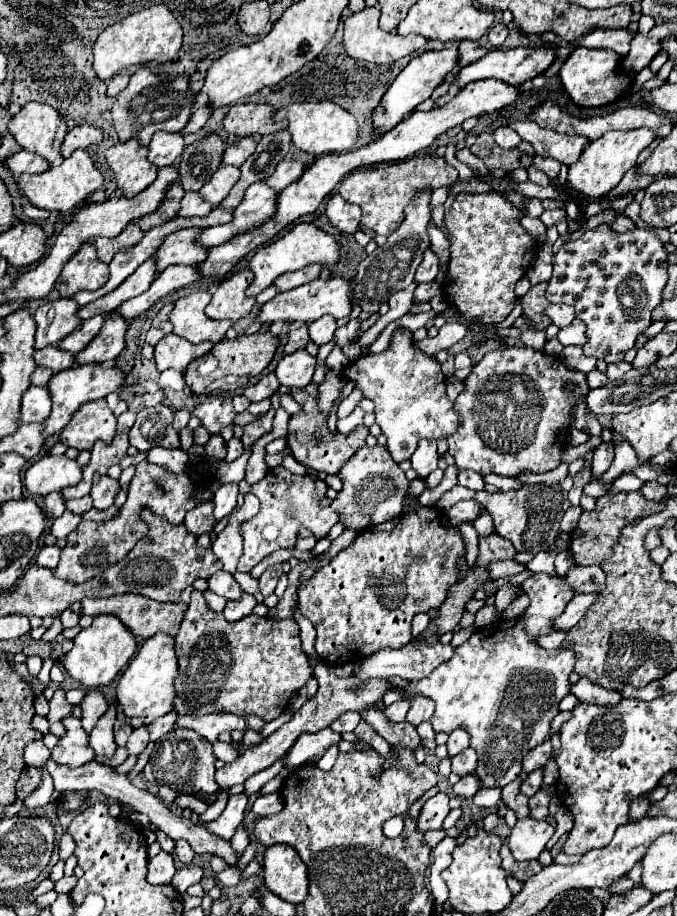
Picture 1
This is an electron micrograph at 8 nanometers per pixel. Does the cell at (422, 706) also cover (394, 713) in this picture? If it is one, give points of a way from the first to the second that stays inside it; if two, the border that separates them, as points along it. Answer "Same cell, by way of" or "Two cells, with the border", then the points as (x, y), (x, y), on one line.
Two cells, with the border (405, 721), (407, 713), (410, 709), (410, 701), (408, 700), (408, 698)

